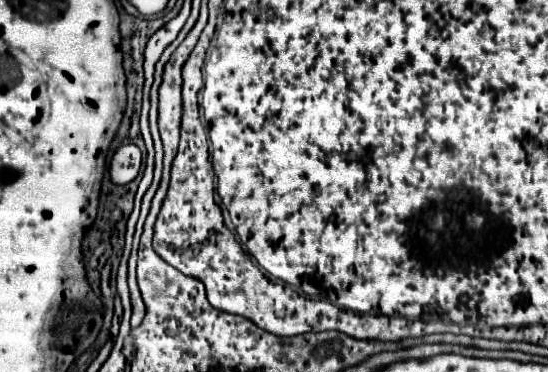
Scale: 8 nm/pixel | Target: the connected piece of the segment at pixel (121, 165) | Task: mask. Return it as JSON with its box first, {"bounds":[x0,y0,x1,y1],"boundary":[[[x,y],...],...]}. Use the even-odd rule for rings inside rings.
{"bounds":[109,145,141,185],"boundary":[[[121,145],[109,163],[109,177],[115,185],[127,185],[139,173],[141,151],[137,145]]]}

